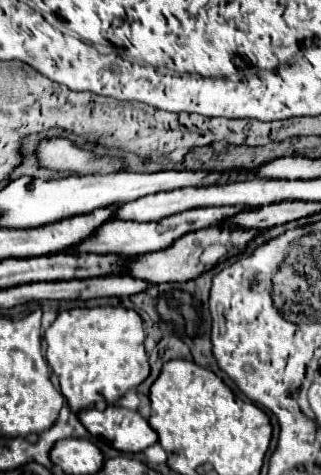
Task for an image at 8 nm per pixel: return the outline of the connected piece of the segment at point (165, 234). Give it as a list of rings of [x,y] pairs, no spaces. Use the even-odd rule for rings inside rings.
[[[220,206],[220,208],[194,208],[186,210],[174,216],[166,216],[160,222],[130,222],[130,220],[112,220],[106,224],[106,228],[100,228],[94,234],[94,240],[86,240],[86,244],[80,244],[74,248],[74,252],[122,252],[122,256],[140,256],[148,252],[158,252],[162,248],[172,246],[178,238],[182,238],[188,232],[196,232],[208,226],[220,226],[232,216],[244,212],[246,206]],[[136,244],[166,244],[166,246],[136,246]]]

